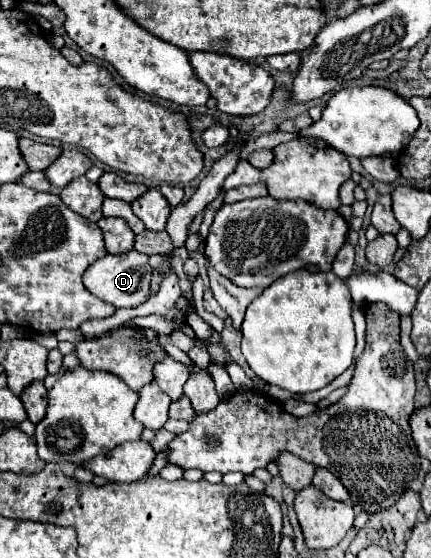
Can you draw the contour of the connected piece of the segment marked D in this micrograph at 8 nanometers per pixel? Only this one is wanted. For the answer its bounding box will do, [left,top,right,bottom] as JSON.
[83,250,151,308]

